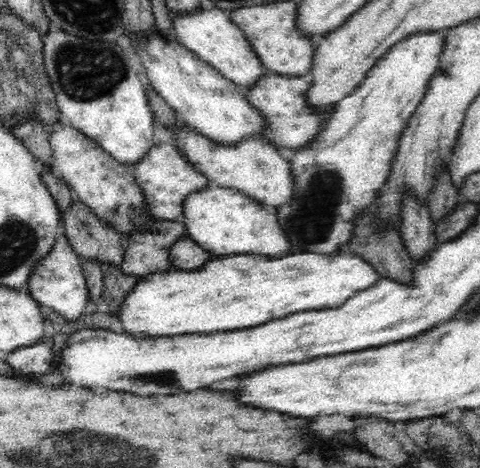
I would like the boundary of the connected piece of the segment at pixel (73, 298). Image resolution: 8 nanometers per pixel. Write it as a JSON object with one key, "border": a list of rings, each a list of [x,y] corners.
{"border":[[[63,233],[59,234],[49,256],[43,258],[34,268],[28,293],[41,305],[59,312],[66,320],[77,320],[83,314],[87,302],[90,301],[89,288],[86,287],[81,259]]]}

